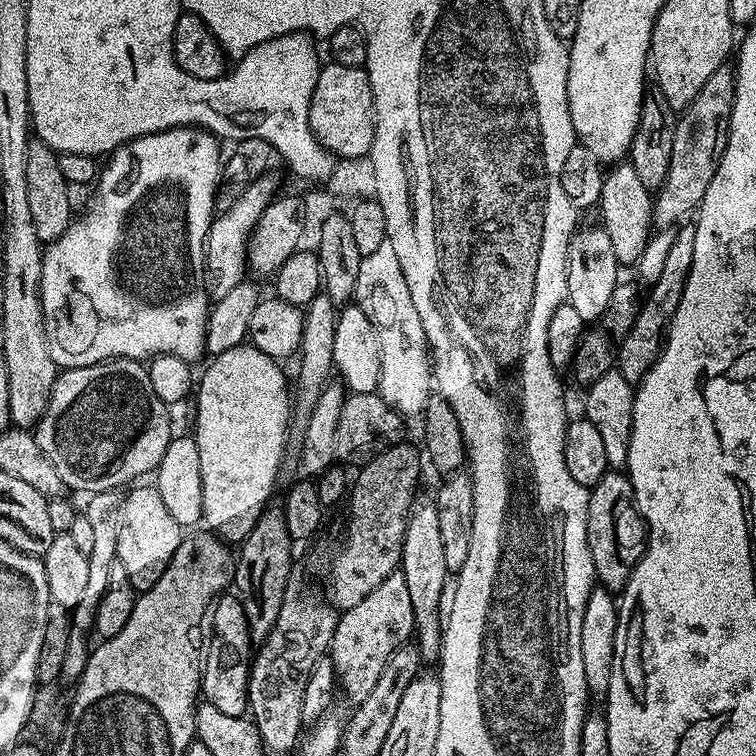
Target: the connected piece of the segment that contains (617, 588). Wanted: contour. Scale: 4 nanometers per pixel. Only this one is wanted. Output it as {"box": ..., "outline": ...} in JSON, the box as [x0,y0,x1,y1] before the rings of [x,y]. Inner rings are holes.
{"box":[586,470,646,594],"outline":[[[609,470],[597,484],[592,485],[588,494],[586,534],[599,587],[606,588],[613,594],[623,593],[626,582],[646,547],[644,517],[636,509],[634,486],[623,471]]]}

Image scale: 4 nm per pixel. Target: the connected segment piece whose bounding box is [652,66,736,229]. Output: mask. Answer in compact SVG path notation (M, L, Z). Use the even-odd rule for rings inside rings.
M728 66L719 68L706 78L694 102L679 113L674 130L674 150L670 150L670 172L652 201L652 223L657 229L673 228L699 209L706 186L710 186L714 170L718 170L718 162L722 162L722 154L726 150L735 93L735 71Z

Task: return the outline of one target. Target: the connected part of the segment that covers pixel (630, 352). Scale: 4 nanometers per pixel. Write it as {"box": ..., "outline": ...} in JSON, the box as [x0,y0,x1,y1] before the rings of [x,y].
{"box":[616,222,695,386],"outline":[[[684,222],[676,228],[674,242],[666,253],[666,262],[658,282],[654,282],[648,289],[648,297],[643,297],[637,307],[634,326],[622,338],[620,347],[616,349],[616,368],[634,386],[644,379],[644,375],[654,366],[660,357],[660,350],[664,346],[664,338],[668,330],[668,323],[674,318],[674,310],[678,310],[678,302],[682,302],[682,290],[686,290],[686,278],[690,274],[690,266],[694,262],[694,234],[695,223]]]}

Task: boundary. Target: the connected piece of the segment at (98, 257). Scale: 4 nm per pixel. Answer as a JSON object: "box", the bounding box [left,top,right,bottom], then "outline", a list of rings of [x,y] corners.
{"box":[40,128,222,370],"outline":[[[171,128],[165,132],[155,132],[154,134],[146,134],[134,138],[130,142],[126,142],[122,146],[118,146],[107,157],[106,163],[108,165],[101,167],[98,172],[98,179],[94,184],[94,195],[88,201],[86,207],[79,213],[78,218],[73,219],[72,223],[68,225],[67,230],[64,231],[58,240],[51,241],[44,248],[44,261],[42,262],[42,278],[40,279],[40,301],[42,302],[42,310],[44,312],[44,326],[47,328],[48,344],[51,348],[52,355],[55,357],[57,365],[61,369],[67,370],[69,368],[81,368],[87,364],[99,364],[106,360],[139,360],[141,362],[147,361],[154,356],[161,356],[162,354],[174,354],[178,358],[187,360],[189,362],[196,362],[196,359],[201,355],[205,355],[206,349],[204,343],[206,342],[206,326],[208,325],[208,309],[210,307],[210,299],[204,293],[204,288],[200,285],[200,276],[202,280],[202,273],[205,271],[204,266],[204,241],[208,239],[208,231],[214,219],[214,209],[216,208],[216,189],[220,182],[222,175],[222,155],[220,156],[221,141],[213,136],[211,132],[203,131],[199,128]]]}

